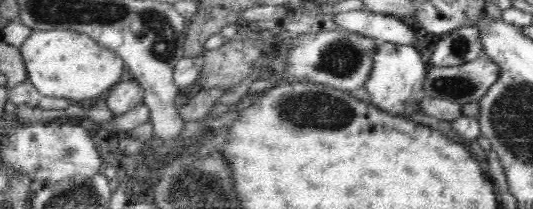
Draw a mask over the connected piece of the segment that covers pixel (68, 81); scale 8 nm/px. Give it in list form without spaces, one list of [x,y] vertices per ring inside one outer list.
[[[56,28],[48,31],[31,30],[28,39],[20,45],[28,79],[41,95],[65,98],[74,104],[94,101],[108,87],[122,81],[124,60],[107,46],[100,45],[88,34]]]

